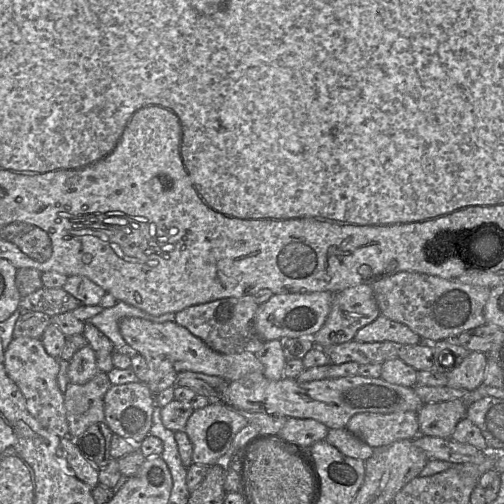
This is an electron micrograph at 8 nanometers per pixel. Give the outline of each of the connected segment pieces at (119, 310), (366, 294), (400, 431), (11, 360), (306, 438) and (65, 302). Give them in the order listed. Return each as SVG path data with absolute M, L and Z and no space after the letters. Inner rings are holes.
M118 301L113 307L103 309L86 322L91 323L106 335L114 347L120 347L126 344L119 331L119 321L125 317L142 318L156 323L175 321L174 313L153 316L125 302Z
M360 284L334 294L326 322L312 337L315 345L327 346L349 342L358 330L380 315L371 285Z
M414 411L390 414L358 413L350 418L345 428L372 448L389 445L399 440L413 440L420 435L418 413Z
M14 337L5 349L4 366L9 378L25 397L28 411L40 425L59 438L70 437L64 394L57 381L60 370L59 361L46 352L41 339Z
M287 418L279 434L286 440L296 442L306 447L325 440L328 428L314 419Z
M41 287L37 291L21 298L22 310L40 311L50 317L71 312L83 305L82 302L66 292L63 288Z

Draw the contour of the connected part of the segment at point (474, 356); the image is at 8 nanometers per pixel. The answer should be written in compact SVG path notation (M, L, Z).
M470 352L458 367L446 373L450 388L473 391L483 384L487 355L483 352Z

